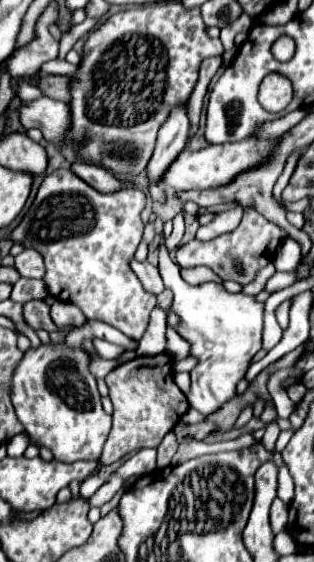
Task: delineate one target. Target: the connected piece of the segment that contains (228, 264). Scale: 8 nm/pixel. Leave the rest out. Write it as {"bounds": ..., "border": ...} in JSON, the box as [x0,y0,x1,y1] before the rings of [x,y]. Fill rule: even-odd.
{"bounds":[176,211,286,285],"border":[[[248,211],[248,213],[244,213],[238,229],[230,231],[228,235],[220,235],[210,241],[192,239],[192,241],[180,245],[176,249],[176,263],[180,267],[204,265],[204,267],[210,267],[212,271],[216,271],[216,275],[222,275],[222,279],[230,279],[240,285],[246,285],[254,279],[258,269],[262,269],[266,263],[272,261],[276,247],[284,239],[286,239],[286,235],[284,235],[282,227],[276,227],[272,221],[264,219],[264,215],[260,215],[256,211]],[[236,263],[240,263],[240,271],[236,271]]]}

